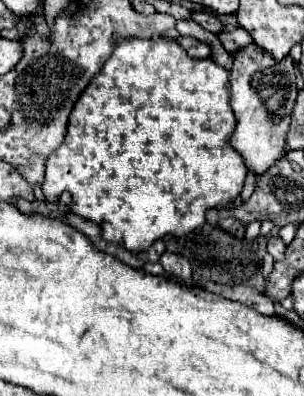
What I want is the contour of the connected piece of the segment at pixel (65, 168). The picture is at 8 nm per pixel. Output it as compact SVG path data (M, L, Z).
M134 37L122 39L114 45L114 51L108 57L108 61L104 63L104 67L100 69L100 73L90 79L90 85L78 97L78 103L74 105L74 109L70 113L70 119L68 119L64 141L46 159L42 193L46 195L48 201L56 201L62 191L68 191L72 195L70 211L88 219L88 221L94 221L100 227L100 233L102 233L104 241L118 243L118 245L126 247L128 251L144 251L156 239L162 239L166 233L170 233L174 237L184 237L192 229L202 227L202 223L206 221L206 217L204 217L206 209L226 205L226 203L234 201L240 195L248 169L246 169L246 163L244 163L242 155L230 145L230 135L234 133L234 127L236 127L236 117L234 117L234 111L230 107L230 73L224 67L220 67L212 59L194 59L194 57L190 57L180 47L178 41L172 41L172 39L166 39L166 37L158 37L158 39L138 39L138 37L136 39Z

